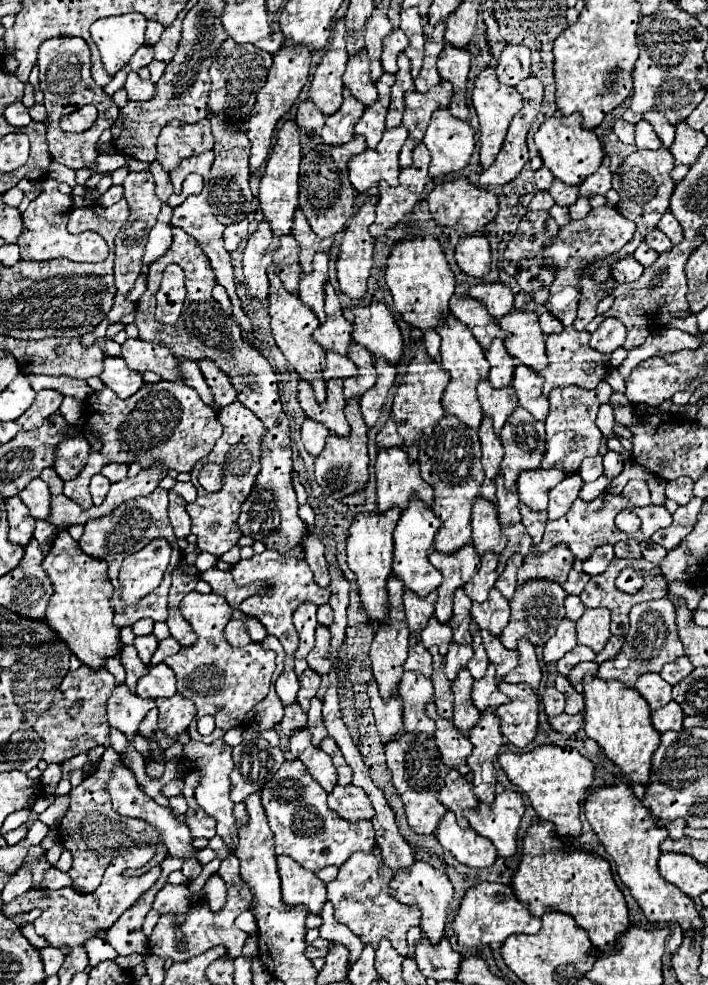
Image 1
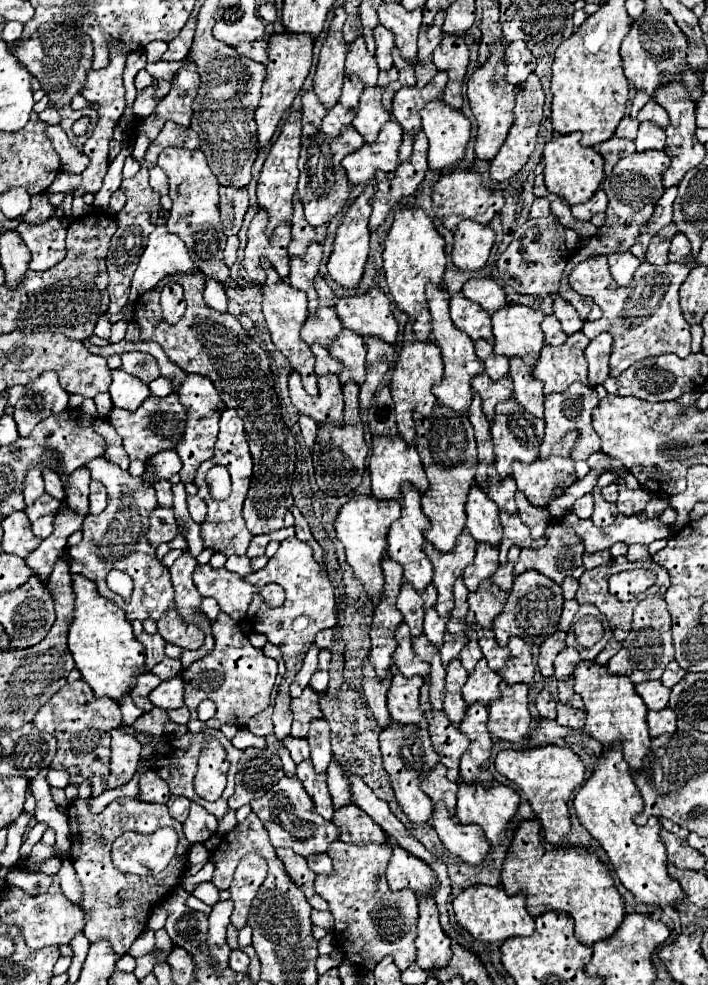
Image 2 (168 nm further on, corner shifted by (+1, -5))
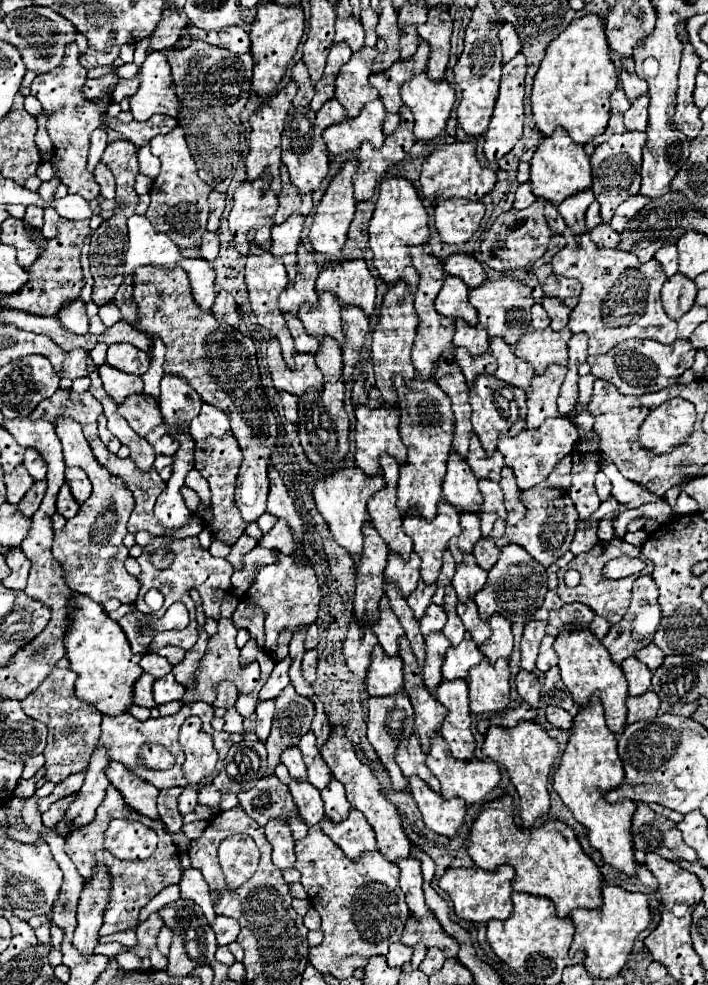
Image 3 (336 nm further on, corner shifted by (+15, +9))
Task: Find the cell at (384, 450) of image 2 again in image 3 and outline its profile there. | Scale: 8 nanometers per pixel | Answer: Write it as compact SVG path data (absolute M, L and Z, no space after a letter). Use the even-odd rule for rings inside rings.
M356 406L356 466L368 474L368 476L380 476L380 454L394 456L400 464L404 464L406 458L406 446L400 440L398 432L398 410L390 408L366 408Z

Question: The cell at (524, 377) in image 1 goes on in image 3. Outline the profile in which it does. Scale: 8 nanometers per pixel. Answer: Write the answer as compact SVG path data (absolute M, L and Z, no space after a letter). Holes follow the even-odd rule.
M490 338L490 350L498 360L498 370L494 376L500 378L502 382L508 382L508 384L528 392L530 380L534 376L532 366L528 362L516 358L512 348L502 338Z

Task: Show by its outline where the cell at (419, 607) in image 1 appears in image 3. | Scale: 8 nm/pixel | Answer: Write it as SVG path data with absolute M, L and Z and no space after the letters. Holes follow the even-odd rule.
M390 552L388 566L384 570L384 578L388 582L394 582L398 586L400 594L404 598L408 598L420 582L420 556L414 552L410 556L410 562L404 562L398 554Z

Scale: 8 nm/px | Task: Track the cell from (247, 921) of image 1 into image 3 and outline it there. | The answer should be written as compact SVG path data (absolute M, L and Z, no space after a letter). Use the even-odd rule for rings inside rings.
M216 916L212 928L214 928L216 940L218 940L220 946L228 946L230 942L234 942L236 936L238 936L238 932L240 932L238 922L232 920L232 918L226 918L226 916Z

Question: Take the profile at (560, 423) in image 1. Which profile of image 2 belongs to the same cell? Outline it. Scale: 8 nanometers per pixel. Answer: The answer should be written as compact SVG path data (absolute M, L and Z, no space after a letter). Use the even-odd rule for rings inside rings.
M580 382L570 384L562 394L548 394L544 408L546 408L546 434L544 434L544 442L540 446L540 456L548 456L550 448L562 440L562 436L566 436L570 430L578 430L580 438L576 442L576 448L572 450L574 460L588 460L590 454L600 450L600 440L592 428L592 410L598 406L598 396L594 392L594 388L584 386Z

